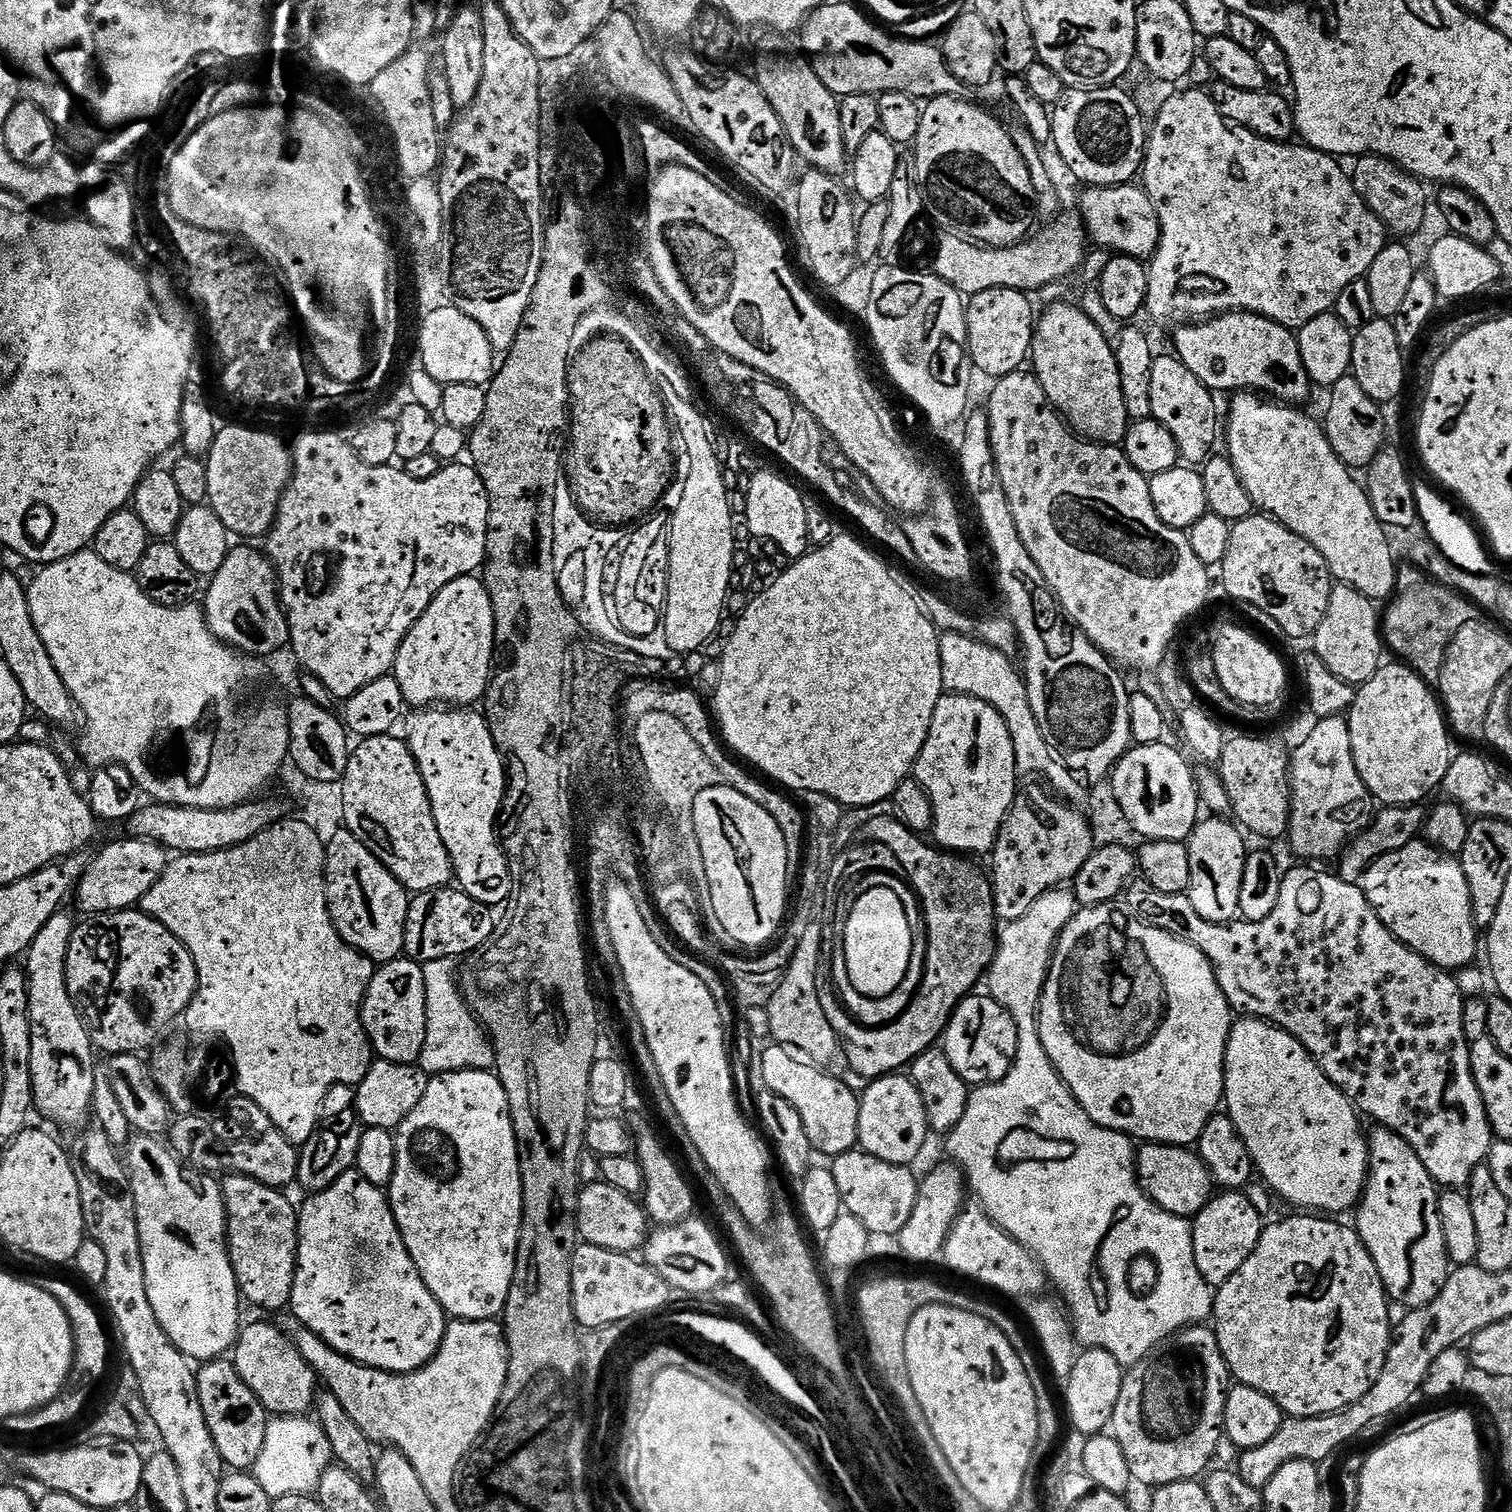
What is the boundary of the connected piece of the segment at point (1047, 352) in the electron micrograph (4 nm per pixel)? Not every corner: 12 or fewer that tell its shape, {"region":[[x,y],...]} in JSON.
{"region":[[1083,307],[1039,313],[1031,371],[1083,439],[1130,421],[1109,337]]}

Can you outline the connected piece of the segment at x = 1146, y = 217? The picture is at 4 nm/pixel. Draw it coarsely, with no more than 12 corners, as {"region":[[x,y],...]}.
{"region":[[1135,183],[1083,189],[1093,245],[1151,257],[1160,223]]}

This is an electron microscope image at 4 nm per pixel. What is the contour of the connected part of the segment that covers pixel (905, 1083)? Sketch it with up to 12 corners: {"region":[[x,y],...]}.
{"region":[[884,1074],[860,1096],[859,1147],[915,1165],[930,1137],[907,1075]]}

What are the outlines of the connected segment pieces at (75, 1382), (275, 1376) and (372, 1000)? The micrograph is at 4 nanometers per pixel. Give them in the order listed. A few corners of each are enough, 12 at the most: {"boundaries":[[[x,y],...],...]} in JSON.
{"boundaries":[[[68,1280],[39,1281],[66,1310],[74,1338],[63,1393],[12,1432],[44,1432],[76,1420],[108,1372],[105,1317]],[[245,1323],[239,1376],[271,1415],[313,1411],[318,1391],[275,1323]],[[381,963],[360,1021],[379,1059],[416,1064],[424,965]]]}

